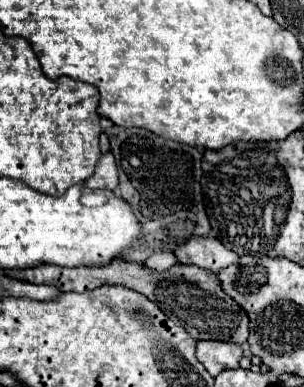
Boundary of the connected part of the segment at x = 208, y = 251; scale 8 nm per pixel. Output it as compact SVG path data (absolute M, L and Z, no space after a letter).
M195 237L175 249L175 257L185 265L197 265L201 269L219 273L229 265L239 265L239 257L231 253L223 243L209 237Z

